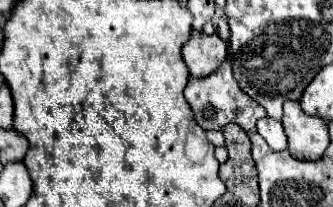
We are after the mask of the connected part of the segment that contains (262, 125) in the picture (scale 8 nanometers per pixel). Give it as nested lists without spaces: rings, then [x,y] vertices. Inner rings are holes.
[[[262,117],[256,123],[256,131],[260,133],[260,137],[264,137],[264,141],[268,143],[268,147],[272,151],[284,151],[288,147],[286,135],[284,135],[284,127],[282,127],[280,121],[270,119],[270,117]]]

